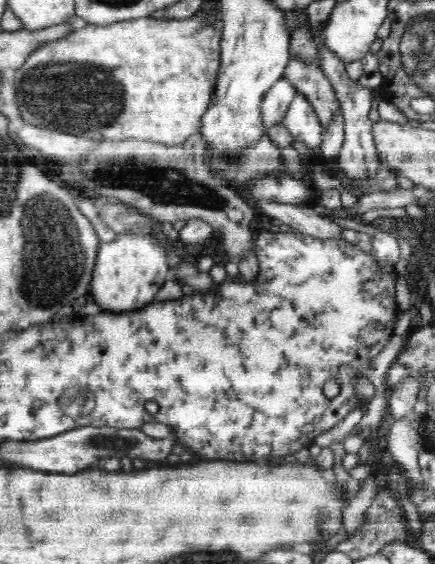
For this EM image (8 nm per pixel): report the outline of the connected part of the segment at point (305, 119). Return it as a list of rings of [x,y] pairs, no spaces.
[[[300,93],[293,98],[281,123],[293,135],[294,140],[306,144],[309,149],[317,148],[322,143],[323,125],[315,109]]]

